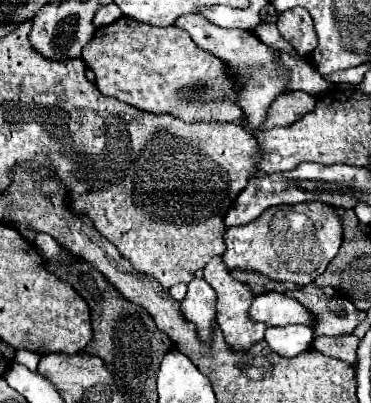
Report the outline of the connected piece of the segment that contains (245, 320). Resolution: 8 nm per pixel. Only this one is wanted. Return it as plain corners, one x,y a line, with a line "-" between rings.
212,257
208,261
208,265
204,267
204,279
210,283
210,287
218,295
218,303
216,303
216,323
220,325
220,329
222,329
222,333
226,337
226,343
230,343
236,351
246,351
252,343
260,341
264,337
266,325
254,323
248,317
248,309
250,309
252,299
254,299
252,289
248,285
238,283
236,279
232,279
232,275
230,275
228,267
224,265
222,257

